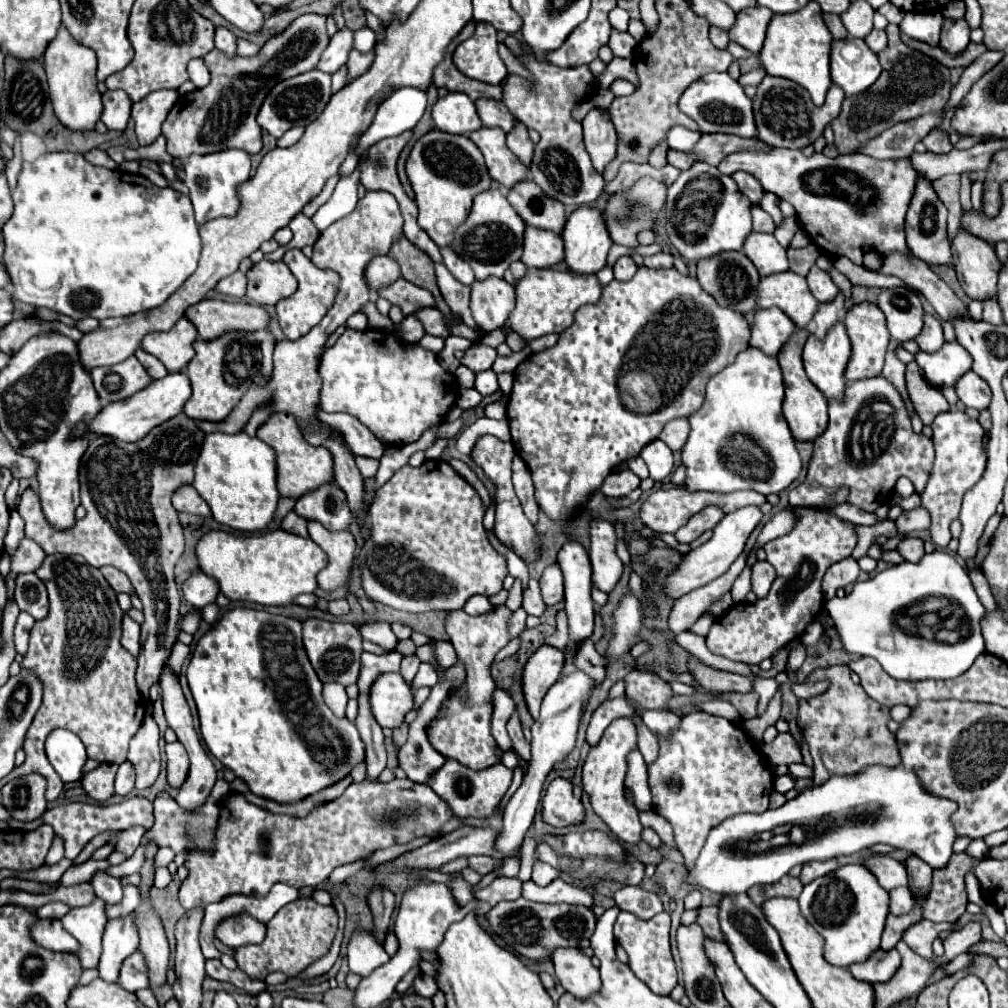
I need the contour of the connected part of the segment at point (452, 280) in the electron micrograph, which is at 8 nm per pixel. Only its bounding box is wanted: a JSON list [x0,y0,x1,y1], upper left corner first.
[435,264,477,326]

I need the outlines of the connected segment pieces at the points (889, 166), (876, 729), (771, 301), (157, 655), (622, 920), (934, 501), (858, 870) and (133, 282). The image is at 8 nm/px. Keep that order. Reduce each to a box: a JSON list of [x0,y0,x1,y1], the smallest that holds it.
[[717,150,917,264],[797,666,901,784],[757,270,819,328],[17,414,205,698],[615,910,677,994],[921,410,989,548],[799,864,889,966],[1,152,201,320]]

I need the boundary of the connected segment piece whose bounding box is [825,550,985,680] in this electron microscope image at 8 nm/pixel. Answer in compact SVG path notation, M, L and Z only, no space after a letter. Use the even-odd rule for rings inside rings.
M945 550L925 554L917 564L905 561L877 572L865 582L855 582L849 594L845 594L843 598L835 596L827 600L825 608L833 618L833 626L837 628L845 652L875 658L889 676L899 680L957 678L971 668L971 664L981 652L985 652L985 642L979 626L985 608L975 594L975 588L969 580L969 572ZM927 596L945 596L949 600L955 600L965 612L969 634L955 644L947 644L931 642L921 636L911 636L899 630L899 626L895 626L895 612L899 608L911 606L913 602L925 600Z

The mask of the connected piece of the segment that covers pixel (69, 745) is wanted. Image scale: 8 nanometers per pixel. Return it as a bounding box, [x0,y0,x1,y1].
[45,728,87,782]

